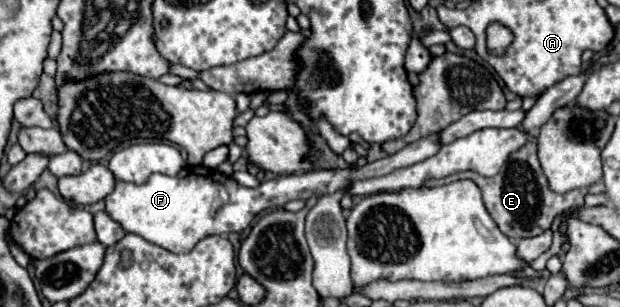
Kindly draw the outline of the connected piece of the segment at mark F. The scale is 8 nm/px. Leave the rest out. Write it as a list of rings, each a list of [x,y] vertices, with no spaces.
[[[428,136],[424,140],[408,144],[392,156],[368,162],[362,168],[348,166],[336,170],[312,170],[304,174],[278,176],[272,180],[264,180],[258,188],[240,186],[232,178],[206,166],[186,166],[178,172],[178,176],[152,174],[144,184],[116,182],[114,192],[106,196],[106,212],[124,228],[124,232],[138,234],[144,240],[170,252],[190,252],[206,236],[242,232],[262,210],[280,208],[284,202],[294,198],[308,200],[312,196],[326,196],[358,180],[386,176],[398,168],[406,168],[426,160],[434,156],[438,150],[440,144],[436,144],[436,136]]]

